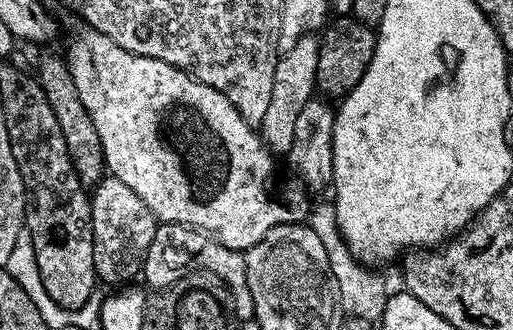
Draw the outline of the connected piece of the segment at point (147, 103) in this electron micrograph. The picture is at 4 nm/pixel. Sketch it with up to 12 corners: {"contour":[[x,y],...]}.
{"contour":[[81,18],[106,172],[245,253],[310,204],[212,86]]}

